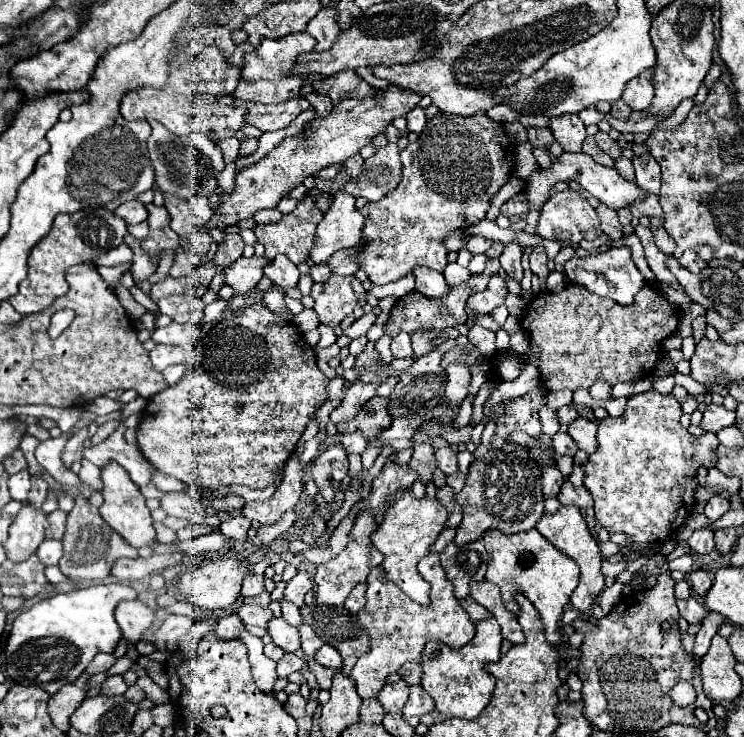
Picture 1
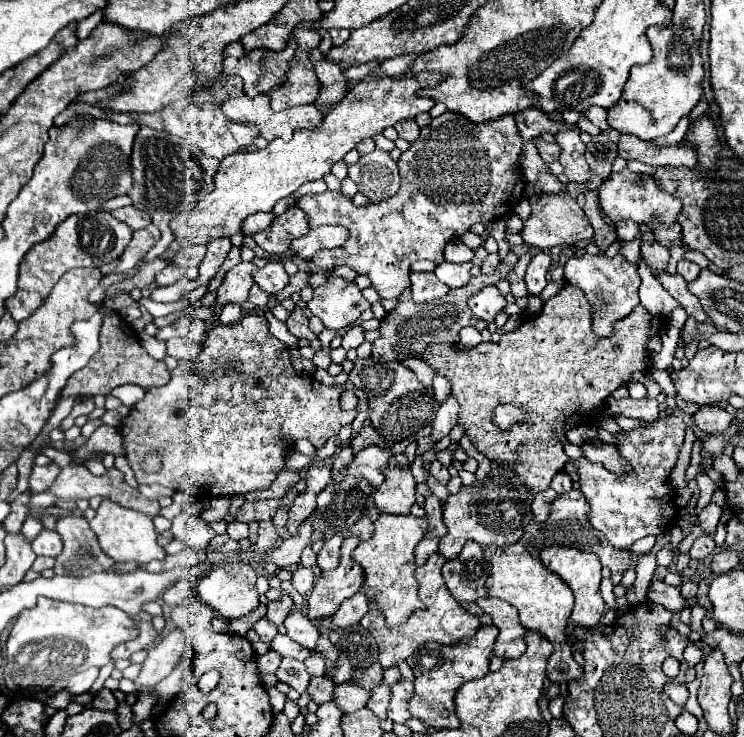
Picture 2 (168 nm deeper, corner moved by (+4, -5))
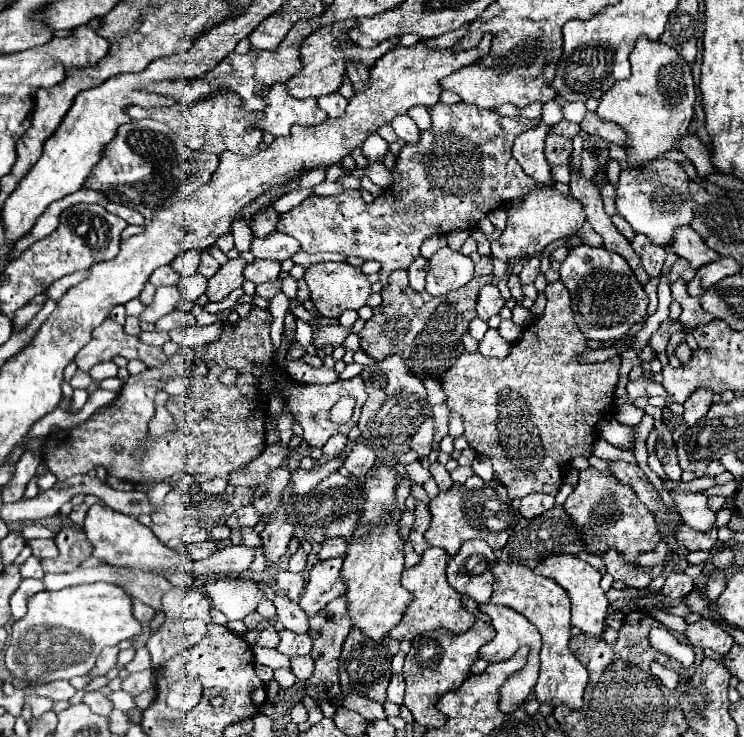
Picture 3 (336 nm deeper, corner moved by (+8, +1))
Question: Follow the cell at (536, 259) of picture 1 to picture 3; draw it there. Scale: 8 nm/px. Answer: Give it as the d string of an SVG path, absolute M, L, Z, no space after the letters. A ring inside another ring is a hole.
M529 258L529 260L525 262L525 266L523 266L521 274L519 274L519 280L521 280L523 286L535 282L535 278L537 278L537 274L539 274L539 264L541 264L541 262L539 262L539 260L533 260L533 258Z

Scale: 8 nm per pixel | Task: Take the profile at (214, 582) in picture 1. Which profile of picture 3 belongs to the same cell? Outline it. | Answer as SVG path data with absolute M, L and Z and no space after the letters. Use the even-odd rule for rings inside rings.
M211 578L205 588L213 608L221 610L227 620L243 620L247 614L255 612L263 600L263 592L253 580Z

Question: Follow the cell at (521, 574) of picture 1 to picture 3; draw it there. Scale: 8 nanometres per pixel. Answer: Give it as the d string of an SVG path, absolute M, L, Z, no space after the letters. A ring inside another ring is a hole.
M497 562L491 568L495 576L493 584L493 604L501 604L507 608L513 608L515 612L521 612L539 632L543 638L543 650L541 650L541 670L539 680L535 684L535 698L539 704L549 706L569 706L573 710L581 708L583 702L583 690L587 686L587 672L583 664L573 656L569 650L569 638L571 638L571 604L567 592L553 580L545 576L533 574L533 570L521 566L521 564L505 564Z

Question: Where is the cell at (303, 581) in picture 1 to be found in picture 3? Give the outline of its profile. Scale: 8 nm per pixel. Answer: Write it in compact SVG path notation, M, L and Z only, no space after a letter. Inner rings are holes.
M299 546L297 552L289 560L289 572L303 572L305 564L307 564L307 552Z

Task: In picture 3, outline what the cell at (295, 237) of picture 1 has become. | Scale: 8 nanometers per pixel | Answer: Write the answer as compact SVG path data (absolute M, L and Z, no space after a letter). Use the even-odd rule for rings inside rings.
M273 208L261 212L261 216L257 216L257 220L253 220L253 224L251 224L253 236L257 236L257 238L269 236L271 232L275 232L277 220L279 220L279 214L277 214Z

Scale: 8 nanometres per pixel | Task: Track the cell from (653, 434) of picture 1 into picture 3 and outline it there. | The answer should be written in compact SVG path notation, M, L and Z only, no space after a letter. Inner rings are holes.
M593 466L579 472L579 484L569 494L563 508L575 526L581 528L579 536L585 544L585 550L595 556L615 548L629 564L635 564L639 554L655 550L661 540L653 514L639 502L637 494L627 484L621 484L615 476L603 474Z

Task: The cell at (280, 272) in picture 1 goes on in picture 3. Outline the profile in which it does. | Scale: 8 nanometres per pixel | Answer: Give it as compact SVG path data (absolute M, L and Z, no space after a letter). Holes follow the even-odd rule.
M253 260L251 264L245 266L243 276L253 284L263 284L277 280L279 272L281 272L281 264L277 260Z

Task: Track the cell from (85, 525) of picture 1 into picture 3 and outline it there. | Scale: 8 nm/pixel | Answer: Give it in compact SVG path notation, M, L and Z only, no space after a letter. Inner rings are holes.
M61 530L57 534L57 548L59 556L55 560L41 560L41 566L45 572L61 574L75 570L87 556L91 556L91 548L87 542L87 536L77 530Z

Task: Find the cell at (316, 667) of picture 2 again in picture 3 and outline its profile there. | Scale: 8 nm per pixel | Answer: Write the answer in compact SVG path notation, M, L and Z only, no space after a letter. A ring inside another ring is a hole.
M303 656L303 658L291 658L291 670L299 680L307 680L313 674L313 658Z

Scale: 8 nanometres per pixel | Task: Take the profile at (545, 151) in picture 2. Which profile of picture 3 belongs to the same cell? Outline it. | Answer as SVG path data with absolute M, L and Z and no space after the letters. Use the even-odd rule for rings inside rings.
M549 134L547 142L545 142L545 158L551 166L557 164L567 164L569 156L573 152L573 144L569 138L557 136L557 134Z

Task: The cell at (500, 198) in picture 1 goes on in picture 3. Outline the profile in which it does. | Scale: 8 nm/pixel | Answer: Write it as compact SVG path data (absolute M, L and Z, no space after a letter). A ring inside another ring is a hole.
M455 230L447 235L447 246L455 252L460 252L469 237L469 230Z

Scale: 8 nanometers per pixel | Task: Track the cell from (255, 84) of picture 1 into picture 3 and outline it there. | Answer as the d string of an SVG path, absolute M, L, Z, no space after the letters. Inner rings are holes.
M349 20L349 22L337 22L333 26L325 26L325 28L319 28L317 32L313 32L301 46L301 62L303 62L303 70L299 74L295 74L289 82L287 82L287 88L289 88L289 94L295 96L295 98L319 98L319 96L325 96L325 94L331 94L331 92L337 92L343 84L343 76L347 74L347 64L349 62L359 62L359 64L365 64L367 68L373 68L375 66L375 60L379 60L381 56L385 56L391 48L397 46L399 38L389 38L389 40L383 40L381 44L377 44L375 48L361 48L357 44L349 44L349 48L341 44L341 34L347 32L351 26L357 26L357 20Z

